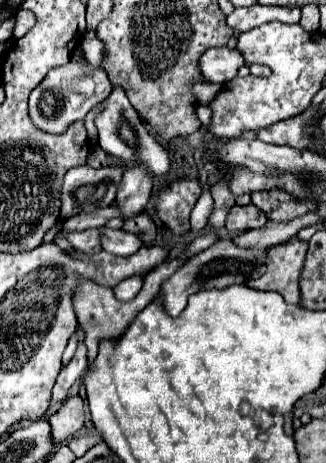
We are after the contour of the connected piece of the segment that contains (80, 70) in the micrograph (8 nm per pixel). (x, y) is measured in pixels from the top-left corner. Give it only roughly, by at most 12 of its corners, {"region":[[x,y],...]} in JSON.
{"region":[[83,52],[29,96],[31,122],[59,134],[111,92]]}

